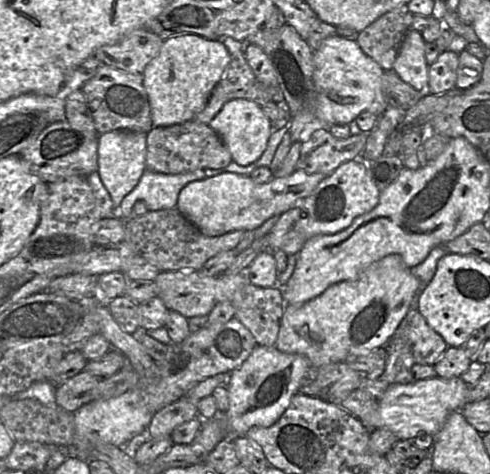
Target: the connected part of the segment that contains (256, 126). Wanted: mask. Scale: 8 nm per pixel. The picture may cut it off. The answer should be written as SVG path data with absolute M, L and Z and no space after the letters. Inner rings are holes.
M233 99L226 102L208 126L221 137L232 160L241 166L248 166L262 156L273 131L271 121L261 106L247 99Z

